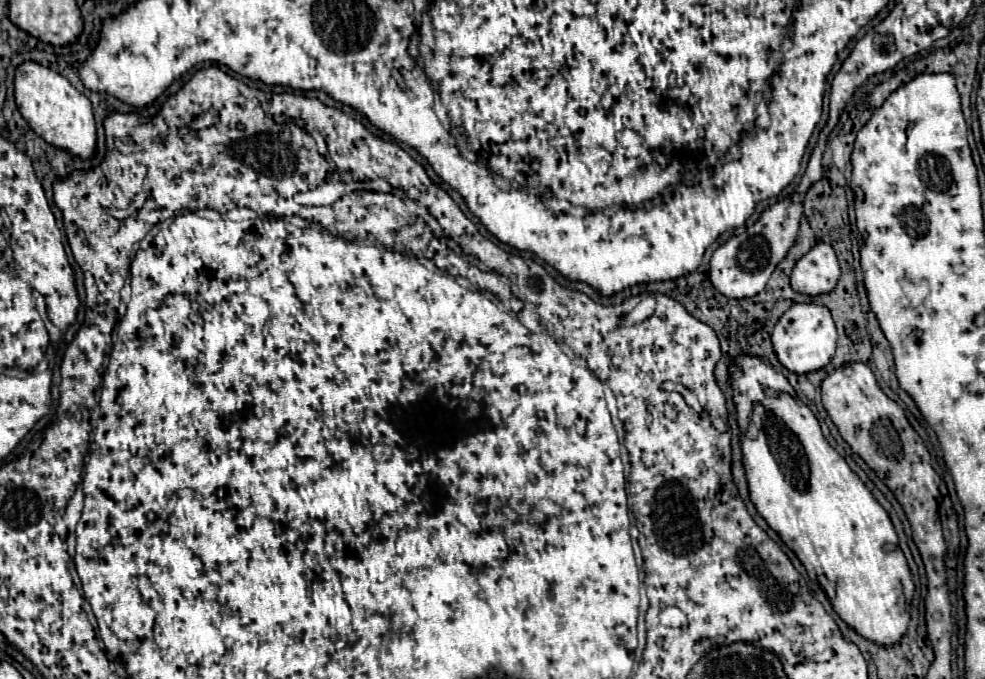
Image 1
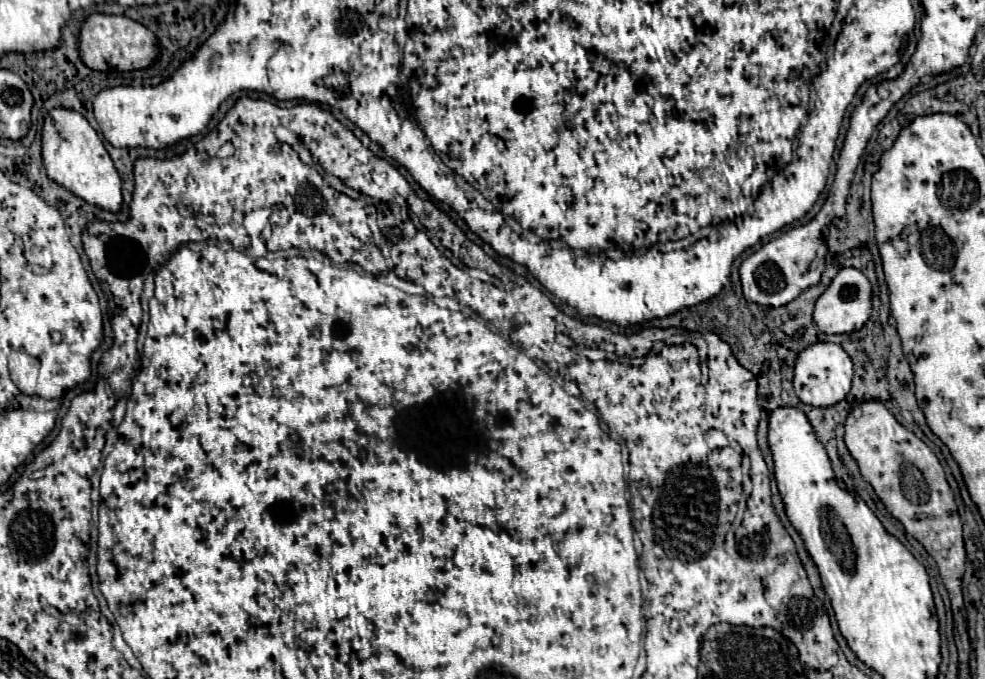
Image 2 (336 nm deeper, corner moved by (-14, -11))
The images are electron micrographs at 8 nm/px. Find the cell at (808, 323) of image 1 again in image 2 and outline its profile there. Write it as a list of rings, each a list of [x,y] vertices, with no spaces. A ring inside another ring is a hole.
[[[815,342],[815,346],[807,346],[807,350],[801,350],[799,358],[795,360],[793,388],[803,404],[825,408],[841,402],[847,396],[847,392],[851,390],[851,378],[853,378],[851,356],[839,344]]]

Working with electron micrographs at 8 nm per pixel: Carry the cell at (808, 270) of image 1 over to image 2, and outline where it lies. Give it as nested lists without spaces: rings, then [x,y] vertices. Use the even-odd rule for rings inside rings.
[[[843,268],[831,280],[831,286],[817,298],[813,320],[825,334],[843,334],[859,330],[871,316],[871,284],[857,268]]]

